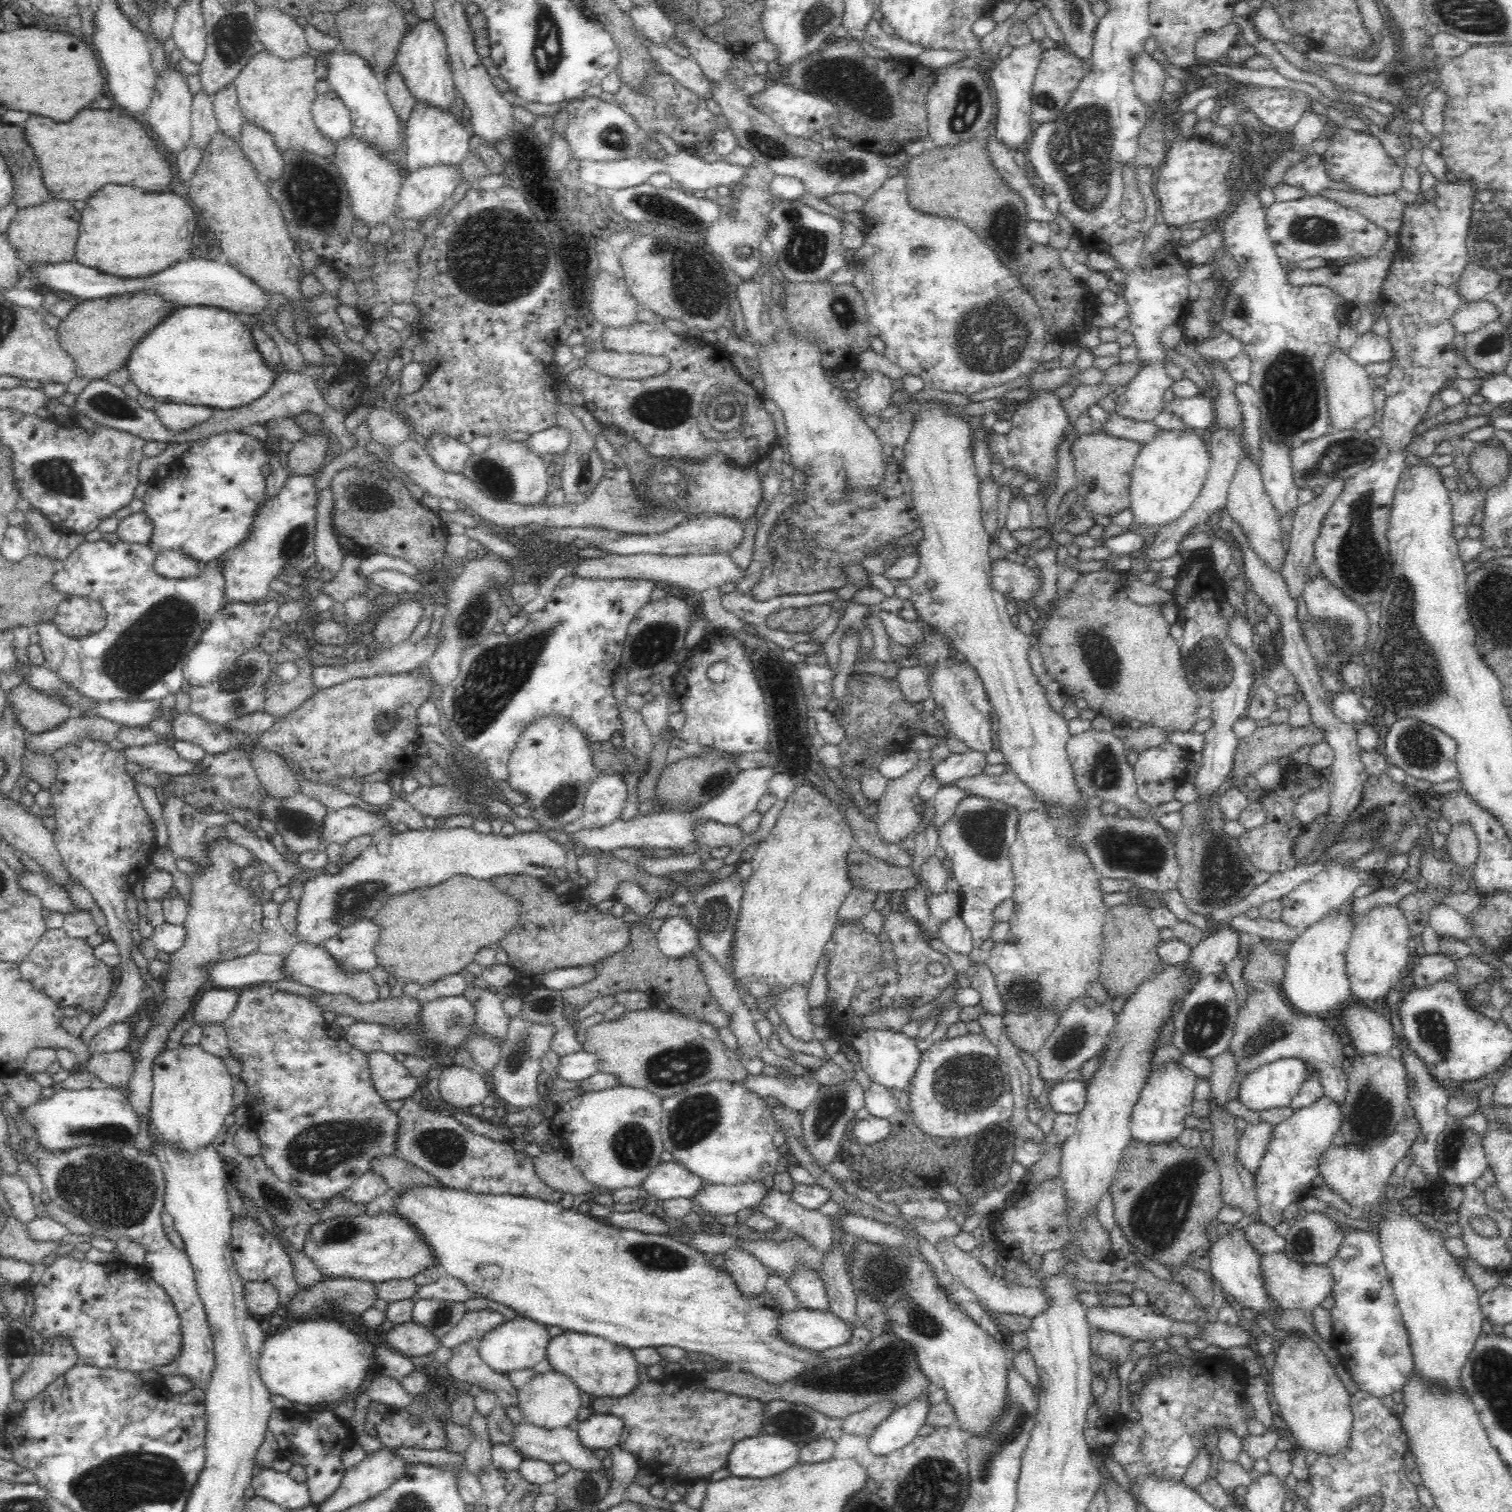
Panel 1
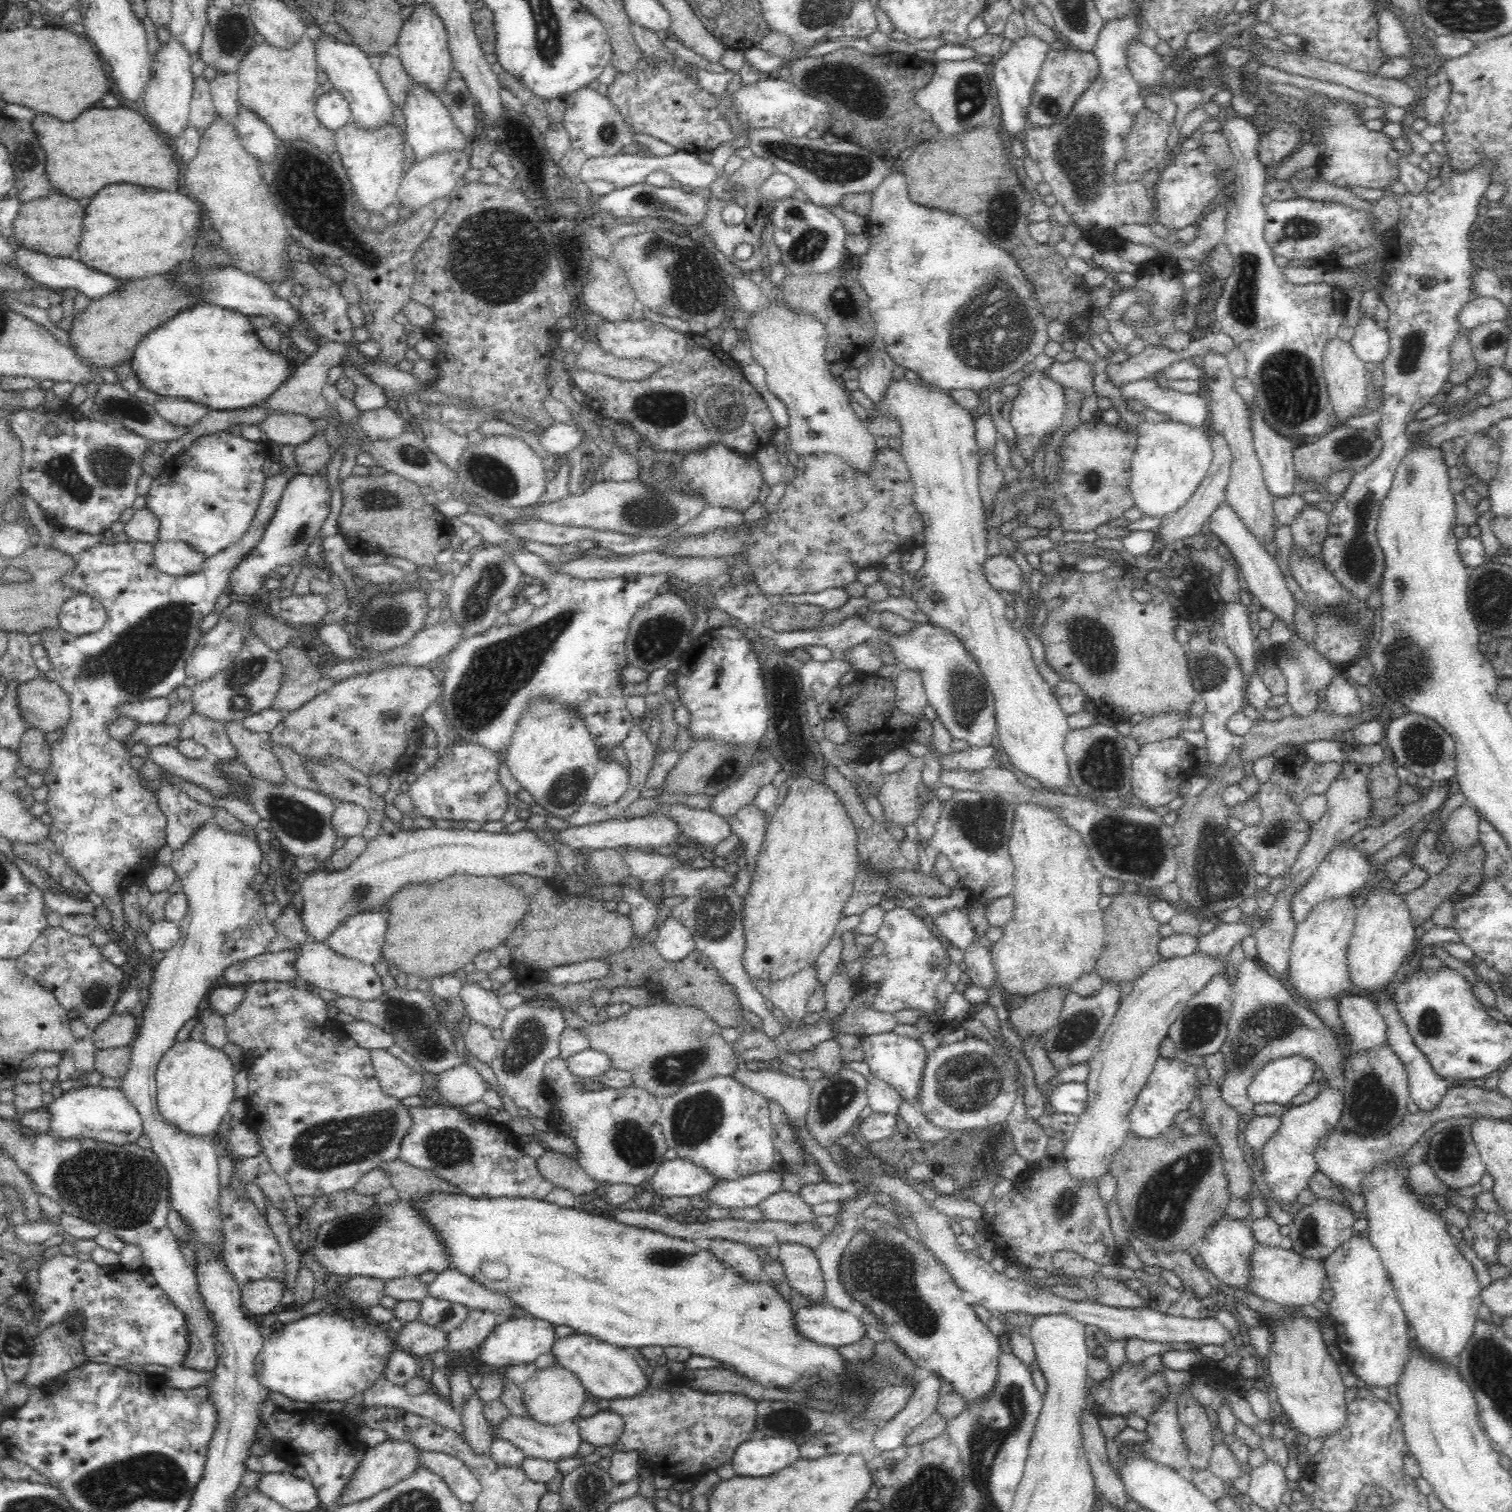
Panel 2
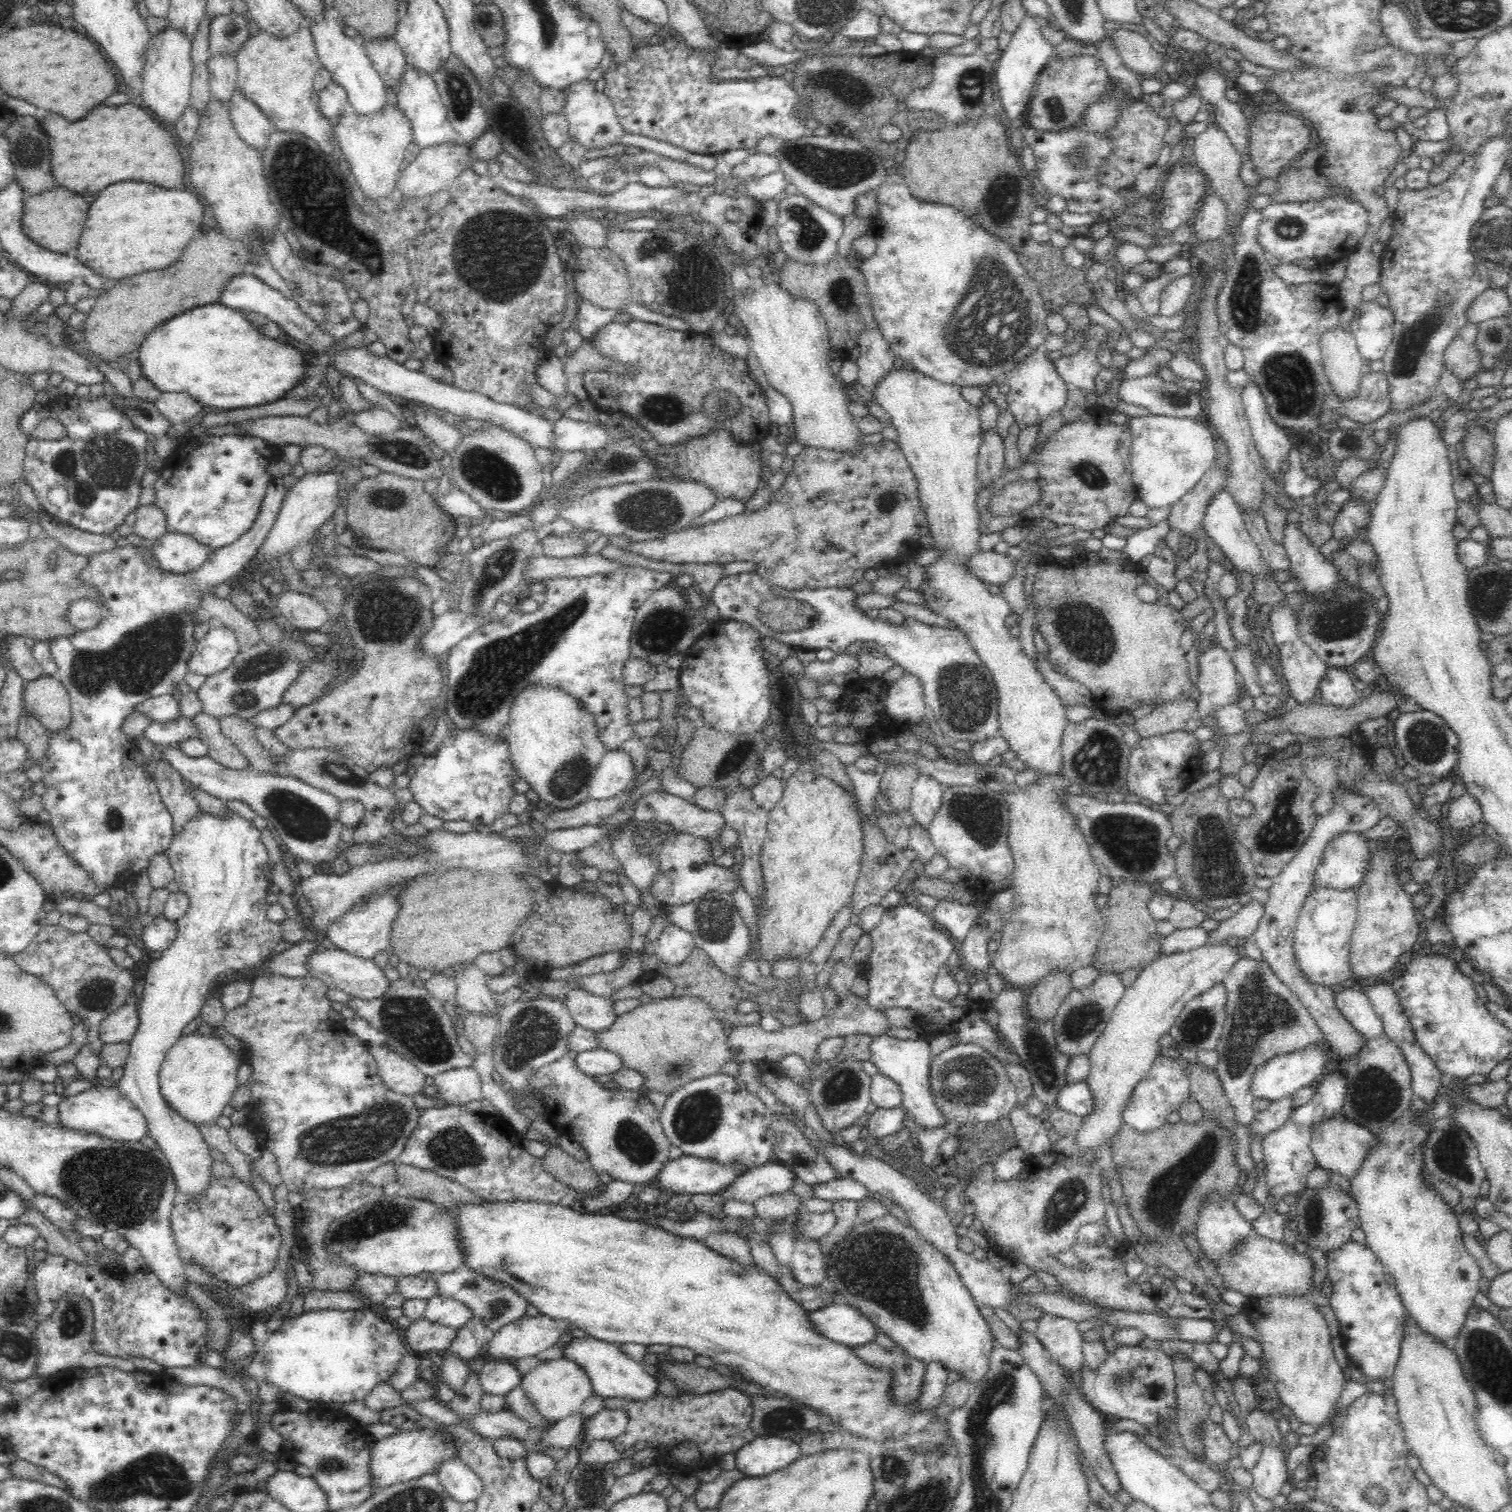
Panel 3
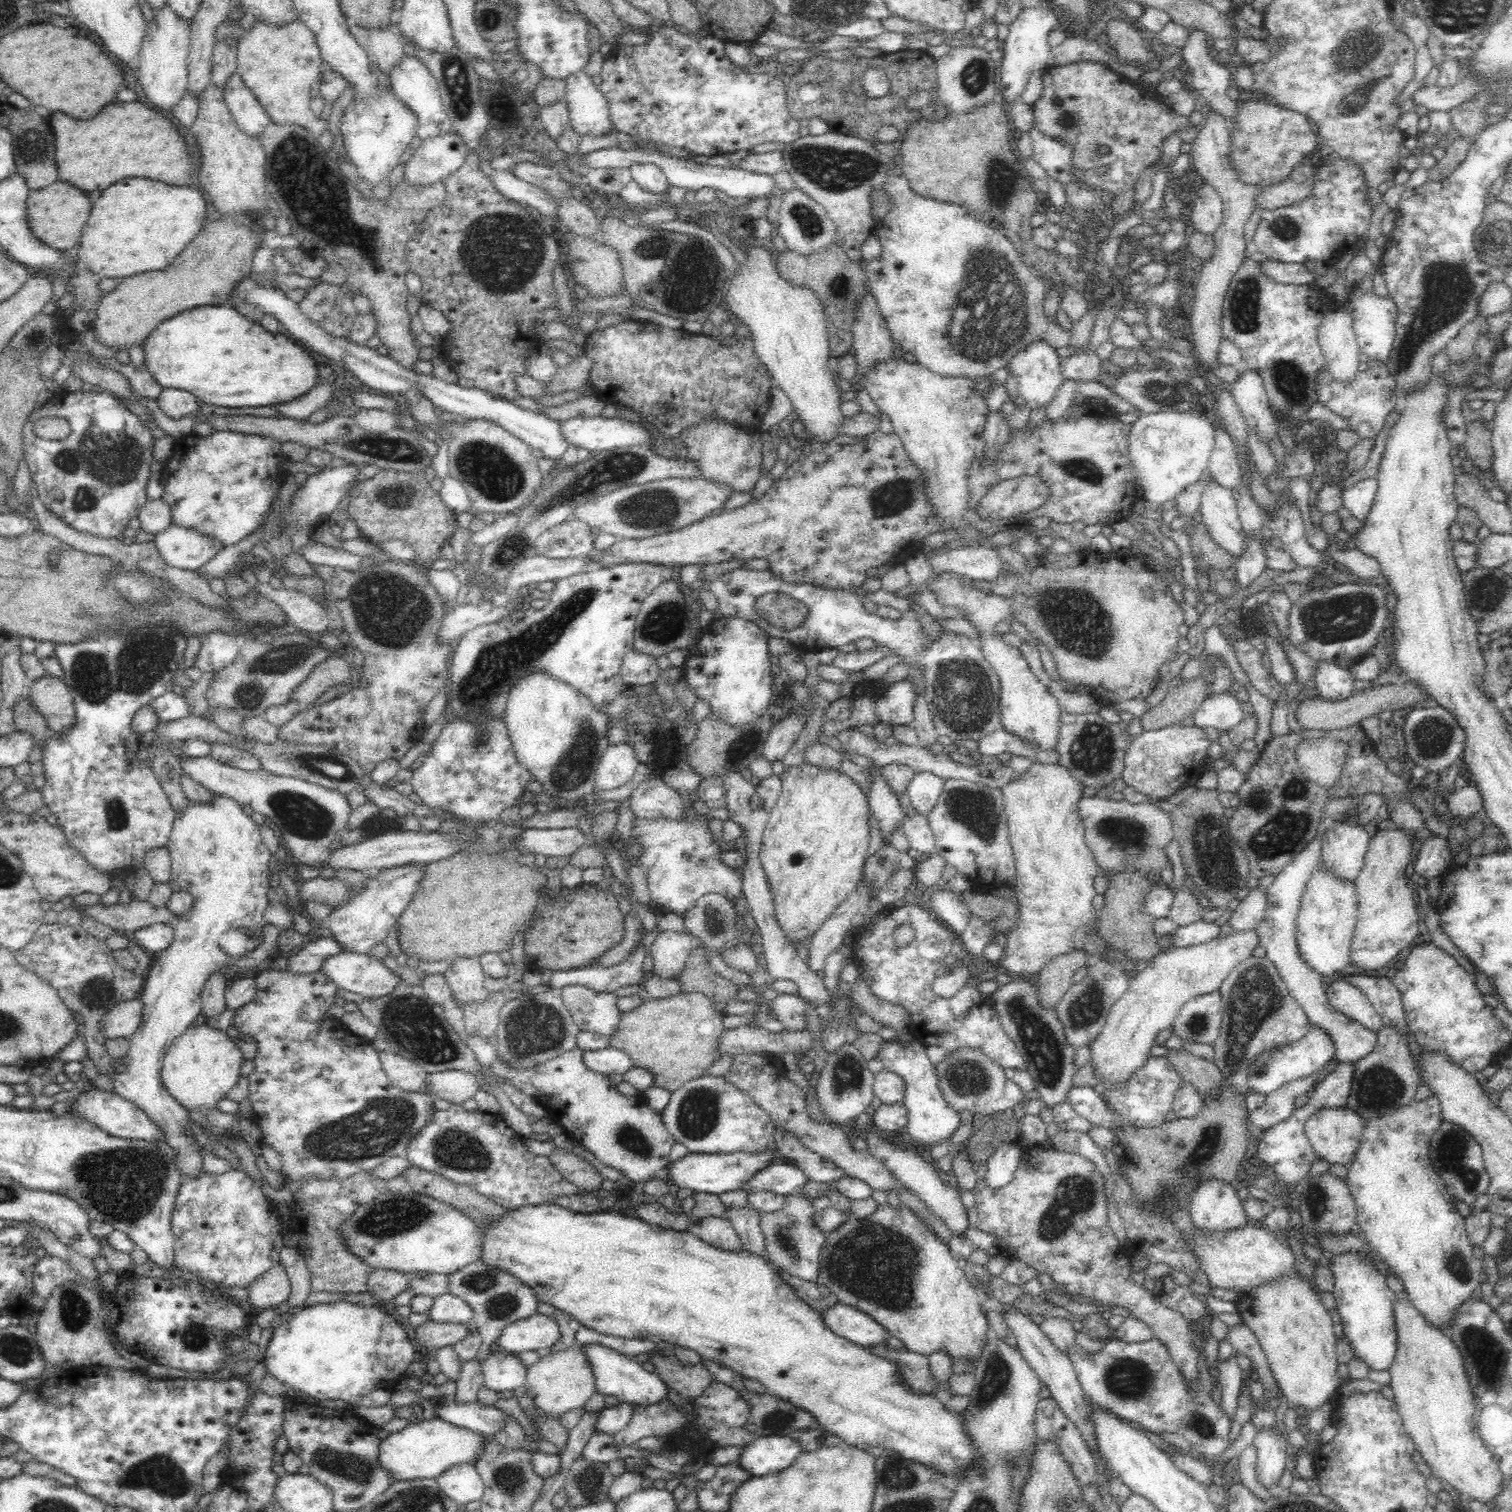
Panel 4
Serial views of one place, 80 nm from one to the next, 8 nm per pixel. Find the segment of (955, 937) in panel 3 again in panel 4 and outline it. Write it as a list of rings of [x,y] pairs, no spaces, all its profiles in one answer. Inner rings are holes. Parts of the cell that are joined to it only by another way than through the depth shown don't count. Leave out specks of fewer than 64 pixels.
[[[954,876],[946,883],[944,890],[936,890],[931,897],[933,916],[950,929],[959,939],[964,934],[972,912],[966,907],[960,896],[971,889],[971,883],[966,876]]]

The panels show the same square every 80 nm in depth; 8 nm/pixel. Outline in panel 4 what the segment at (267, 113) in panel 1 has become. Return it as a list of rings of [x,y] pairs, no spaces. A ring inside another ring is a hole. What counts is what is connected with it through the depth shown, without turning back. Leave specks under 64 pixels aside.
[[[299,19],[288,26],[269,26],[256,22],[250,32],[244,34],[237,44],[237,70],[240,80],[244,81],[246,88],[254,93],[264,110],[270,117],[270,122],[278,125],[298,125],[308,130],[316,140],[328,135],[327,121],[320,119],[310,109],[313,82],[320,72],[322,62],[320,49],[315,42],[314,34]]]

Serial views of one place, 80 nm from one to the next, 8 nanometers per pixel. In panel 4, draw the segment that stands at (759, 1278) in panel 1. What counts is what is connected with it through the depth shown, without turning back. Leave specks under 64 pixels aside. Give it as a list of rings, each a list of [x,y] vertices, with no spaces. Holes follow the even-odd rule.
[[[704,1217],[701,1219],[697,1236],[704,1242],[722,1250],[732,1252],[744,1250],[738,1233],[727,1218]]]

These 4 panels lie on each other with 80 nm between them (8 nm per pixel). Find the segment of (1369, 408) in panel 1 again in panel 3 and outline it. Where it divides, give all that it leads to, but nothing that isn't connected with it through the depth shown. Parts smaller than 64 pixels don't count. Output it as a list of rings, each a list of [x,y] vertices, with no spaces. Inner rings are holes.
[[[1338,324],[1322,335],[1319,345],[1330,390],[1341,402],[1358,398],[1364,359],[1358,352],[1353,333],[1344,331]]]

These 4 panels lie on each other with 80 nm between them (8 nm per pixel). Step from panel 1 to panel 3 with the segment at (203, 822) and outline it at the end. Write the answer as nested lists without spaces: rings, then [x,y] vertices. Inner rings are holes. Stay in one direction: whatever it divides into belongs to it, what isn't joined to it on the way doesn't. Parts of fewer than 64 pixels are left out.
[[[166,759],[156,761],[156,771],[152,774],[156,781],[160,799],[172,817],[173,840],[185,829],[186,823],[204,813],[199,802],[184,788],[182,775],[172,769]]]

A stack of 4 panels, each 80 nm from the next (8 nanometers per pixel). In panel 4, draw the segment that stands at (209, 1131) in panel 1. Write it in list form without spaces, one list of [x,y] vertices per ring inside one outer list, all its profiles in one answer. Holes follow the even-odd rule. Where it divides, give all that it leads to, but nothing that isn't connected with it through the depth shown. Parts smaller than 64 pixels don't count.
[[[192,1024],[166,1051],[161,1070],[162,1085],[186,1111],[199,1111],[208,1116],[238,1084],[240,1066],[244,1061],[240,1049],[225,1031]]]

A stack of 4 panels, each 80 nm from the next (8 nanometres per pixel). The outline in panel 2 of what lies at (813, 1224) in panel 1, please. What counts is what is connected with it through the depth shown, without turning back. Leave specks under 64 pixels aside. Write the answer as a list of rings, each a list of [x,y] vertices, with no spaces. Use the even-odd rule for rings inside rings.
[[[780,1190],[761,1200],[760,1208],[765,1220],[792,1224],[815,1223],[816,1213],[804,1202],[798,1193]]]

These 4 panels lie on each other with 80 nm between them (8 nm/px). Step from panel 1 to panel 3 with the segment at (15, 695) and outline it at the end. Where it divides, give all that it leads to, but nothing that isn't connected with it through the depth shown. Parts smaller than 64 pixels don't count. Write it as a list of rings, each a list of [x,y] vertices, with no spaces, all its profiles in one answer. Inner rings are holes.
[[[45,674],[25,681],[22,704],[23,711],[37,718],[51,734],[70,724],[70,695],[56,676]]]

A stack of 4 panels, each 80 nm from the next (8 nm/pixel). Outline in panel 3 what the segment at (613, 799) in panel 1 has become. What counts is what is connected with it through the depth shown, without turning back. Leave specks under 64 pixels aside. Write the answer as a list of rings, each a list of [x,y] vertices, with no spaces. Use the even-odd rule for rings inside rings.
[[[621,748],[606,751],[589,780],[589,798],[614,798],[634,779],[634,763]]]

